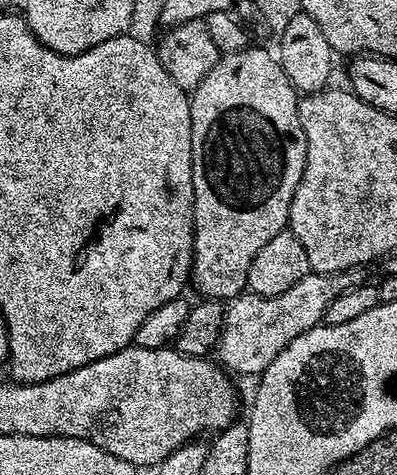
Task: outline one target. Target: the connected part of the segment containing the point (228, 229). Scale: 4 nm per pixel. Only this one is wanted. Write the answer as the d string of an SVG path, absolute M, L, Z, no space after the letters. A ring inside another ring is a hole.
M245 47L245 48L242 48L242 49L240 49L240 50L234 50L234 51L232 51L232 52L225 52L225 53L224 53L224 54L223 54L223 56L221 56L221 58L220 58L220 60L219 60L219 61L217 61L217 62L216 62L216 66L215 66L215 67L213 67L213 69L211 69L211 71L209 71L209 73L208 73L208 74L207 74L207 75L206 75L206 79L202 79L202 83L198 83L198 87L197 87L197 88L196 88L196 89L193 89L193 90L191 90L191 93L190 93L190 100L191 100L191 102L192 102L192 106L191 106L191 107L190 107L190 119L191 119L191 120L192 120L192 182L193 182L193 183L194 183L194 231L195 231L195 232L196 232L196 234L195 234L195 235L193 235L193 236L192 236L192 272L191 272L191 274L190 274L190 281L191 281L191 284L192 284L192 285L193 285L193 286L194 286L194 285L195 285L195 284L196 284L196 289L197 289L197 291L198 291L198 292L200 292L200 294L199 294L199 296L200 296L200 297L201 297L201 298L204 298L204 299L215 299L215 300L217 300L217 301L219 301L219 302L221 302L221 303L224 303L224 302L227 302L227 301L228 301L228 300L229 300L229 299L231 299L231 298L234 298L234 297L239 297L239 296L240 296L240 294L241 294L241 293L243 293L243 292L245 292L245 290L247 290L247 287L248 287L248 276L249 276L249 275L250 275L250 263L254 263L254 255L258 255L258 251L262 251L262 247L266 247L266 243L270 243L270 239L274 239L274 235L278 235L278 234L279 234L279 233L282 233L282 232L285 232L285 230L287 230L287 229L288 229L288 216L289 216L289 215L290 215L290 203L291 203L291 202L292 202L292 200L293 200L293 199L294 199L294 191L295 191L295 190L296 190L296 188L297 188L297 187L298 187L298 183L299 183L299 182L300 182L300 180L301 180L301 179L302 179L302 171L303 171L303 170L304 170L304 168L305 168L305 167L306 167L306 135L305 135L305 134L304 134L304 132L303 132L303 131L302 131L302 123L301 123L301 122L300 122L300 103L299 103L299 100L298 100L298 94L297 94L297 91L296 91L296 88L295 88L295 87L293 87L293 85L292 85L292 84L291 84L291 83L290 83L290 79L289 79L289 78L288 78L288 76L287 76L287 75L286 75L286 71L285 71L285 70L284 70L284 69L283 69L283 67L282 67L282 66L280 66L280 62L279 62L279 60L277 60L277 58L276 58L276 57L275 57L275 56L273 56L273 54L272 54L272 57L271 57L271 55L270 55L270 54L268 54L268 53L267 53L267 51L266 51L266 50L264 50L264 49L252 49L252 48L253 48L253 47Z

